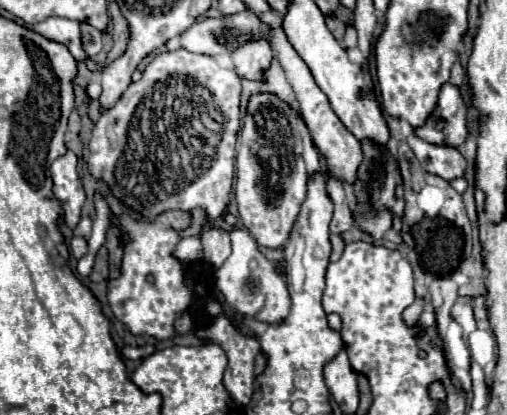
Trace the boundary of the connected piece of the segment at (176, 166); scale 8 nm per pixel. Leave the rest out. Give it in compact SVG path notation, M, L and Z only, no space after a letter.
M184 48L158 54L142 72L140 82L130 84L122 98L112 108L104 108L100 120L94 124L88 144L90 174L104 182L122 204L142 216L156 218L168 210L202 208L206 212L202 232L214 228L216 220L222 220L230 206L236 158L234 146L240 130L240 92L238 74L222 68L210 56L192 54Z

